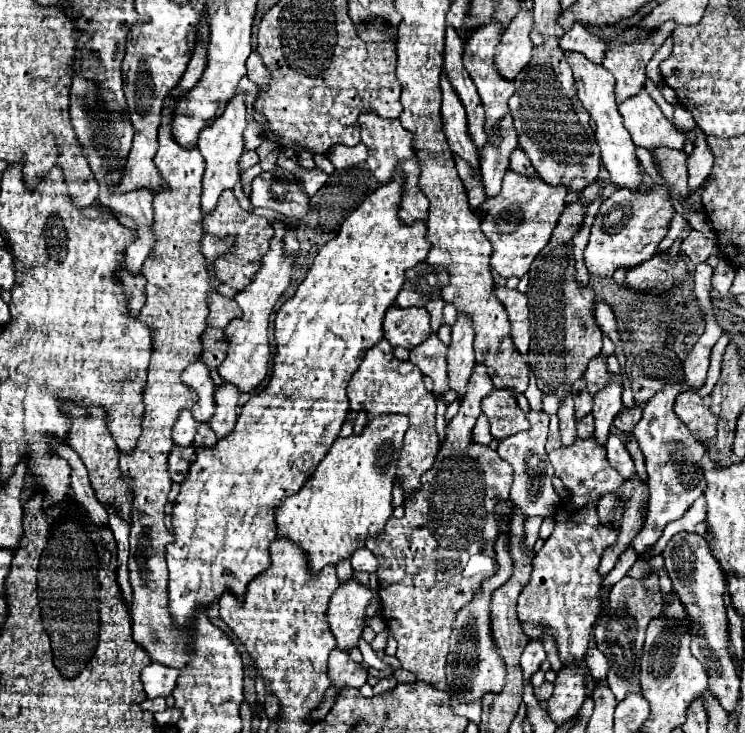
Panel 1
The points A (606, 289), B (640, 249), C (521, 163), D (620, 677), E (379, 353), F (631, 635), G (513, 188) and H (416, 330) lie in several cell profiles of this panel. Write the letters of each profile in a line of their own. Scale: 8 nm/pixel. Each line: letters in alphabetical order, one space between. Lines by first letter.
A
B
C
D F
E
G
H

